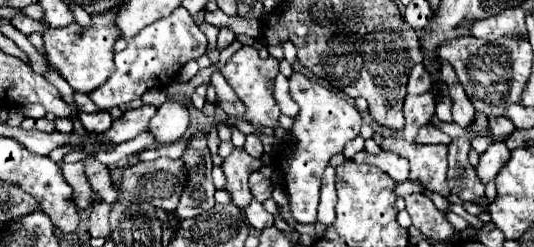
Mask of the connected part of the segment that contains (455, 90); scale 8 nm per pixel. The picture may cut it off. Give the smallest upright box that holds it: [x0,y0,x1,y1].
[442,60,474,128]

